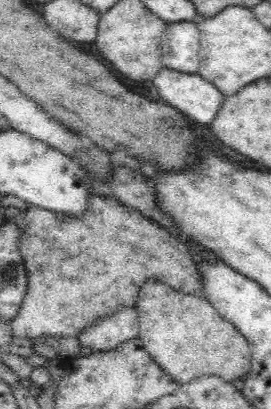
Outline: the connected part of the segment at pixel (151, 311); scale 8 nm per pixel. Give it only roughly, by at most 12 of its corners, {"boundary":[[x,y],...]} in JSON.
{"boundary":[[149,279],[138,338],[180,385],[231,383],[249,342],[202,294]]}

